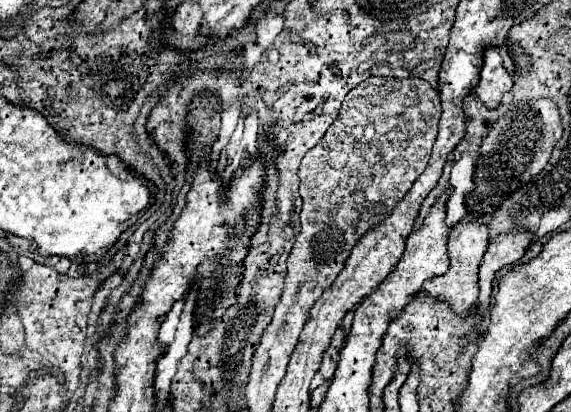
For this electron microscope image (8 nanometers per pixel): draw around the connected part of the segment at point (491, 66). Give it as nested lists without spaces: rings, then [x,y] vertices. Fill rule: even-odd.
[[[486,48],[484,50],[484,64],[480,70],[480,82],[474,88],[476,96],[488,106],[496,108],[506,92],[512,88],[512,76],[504,68],[500,48]]]

